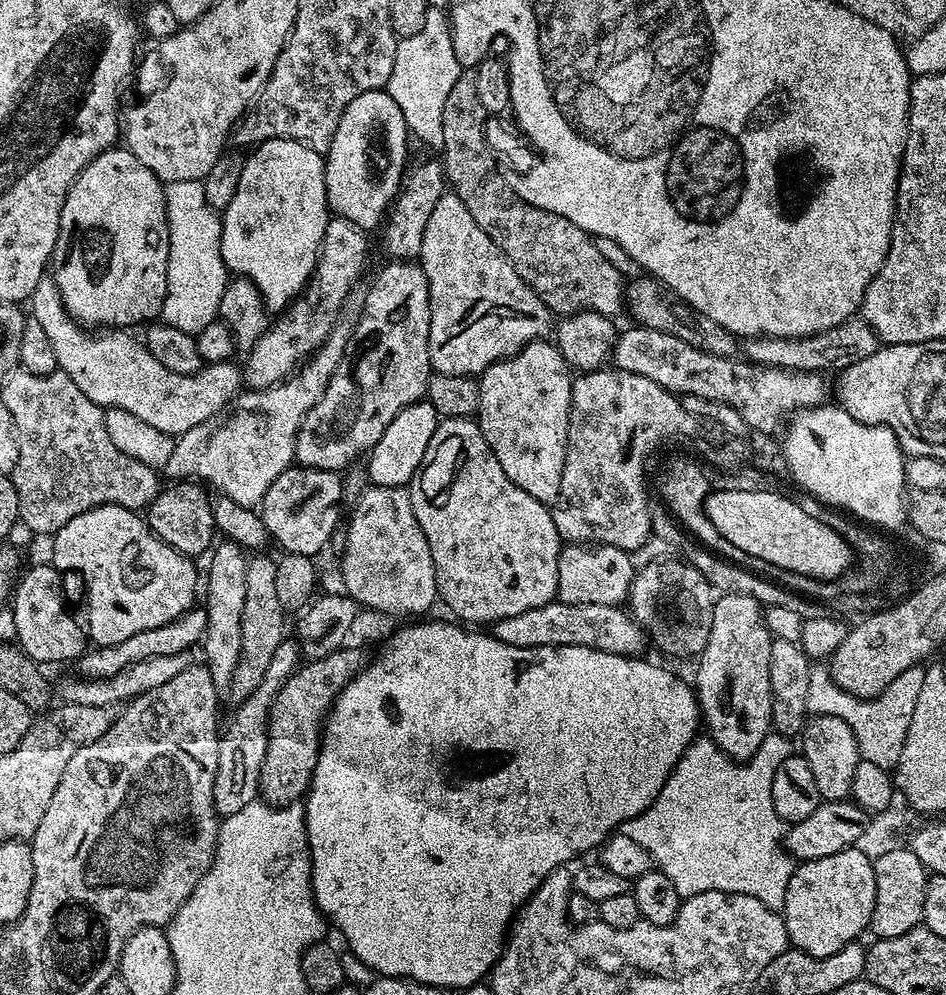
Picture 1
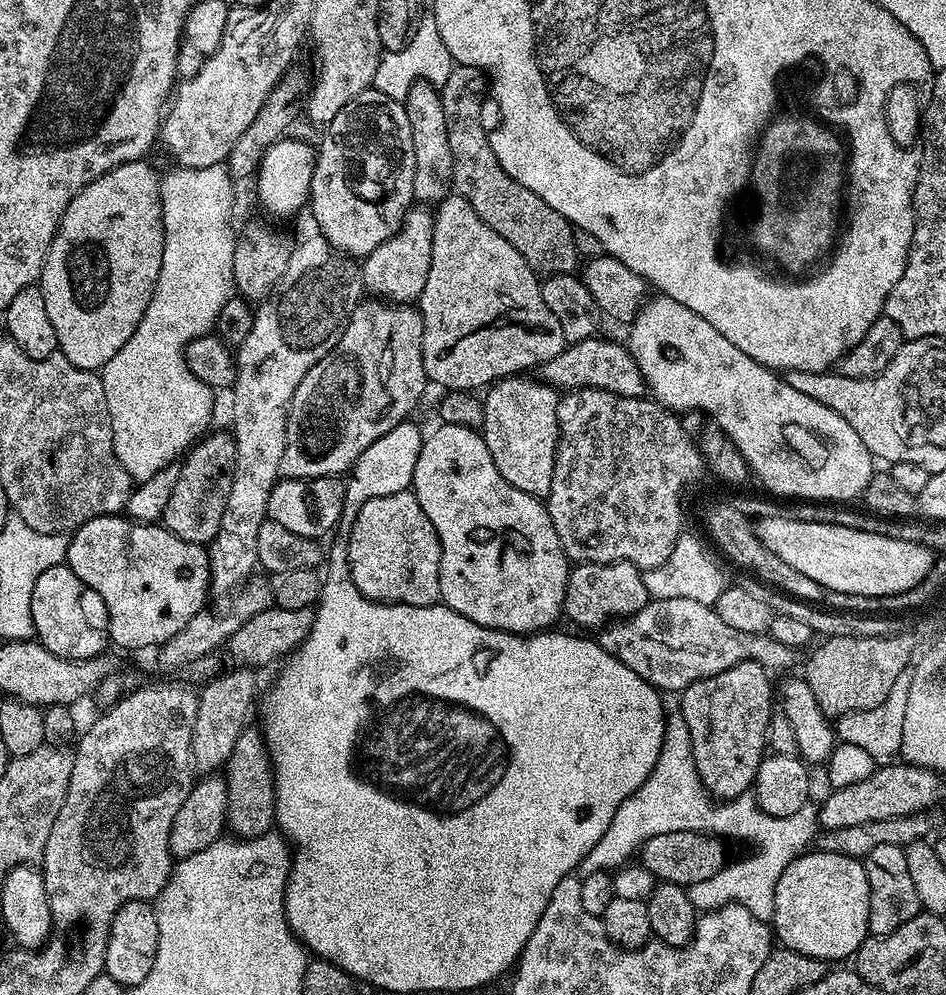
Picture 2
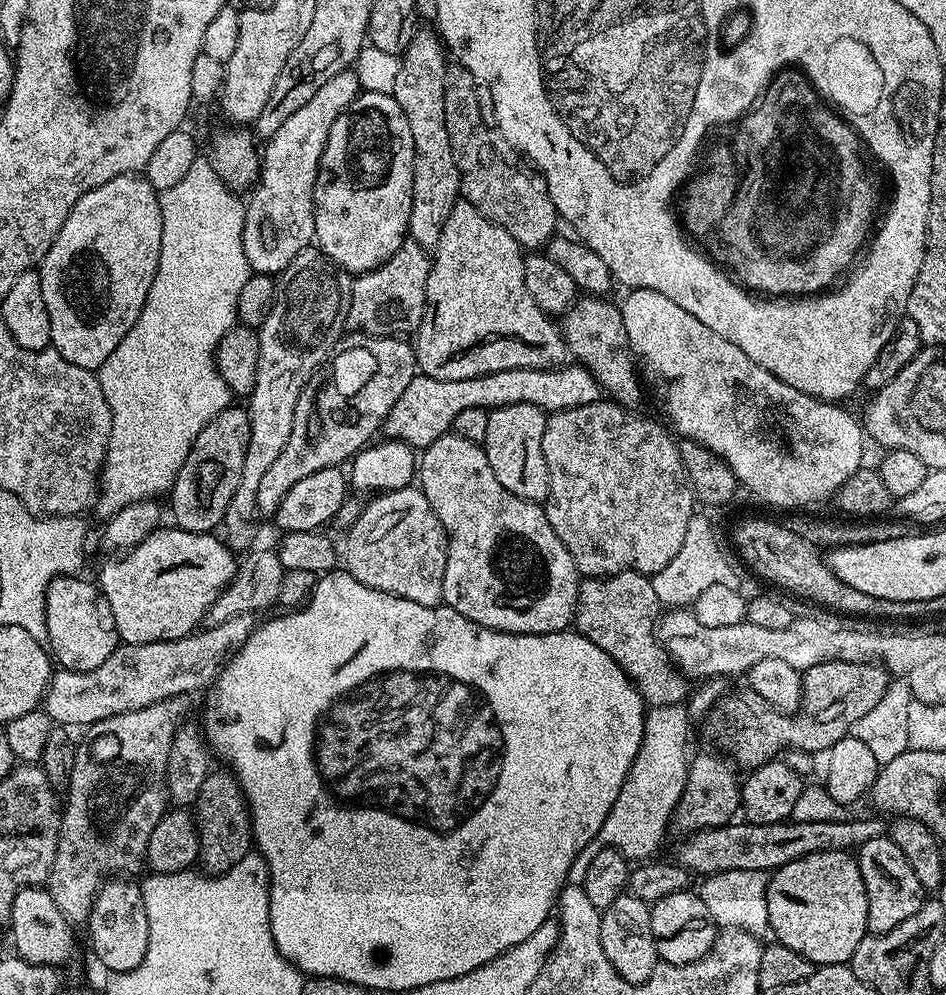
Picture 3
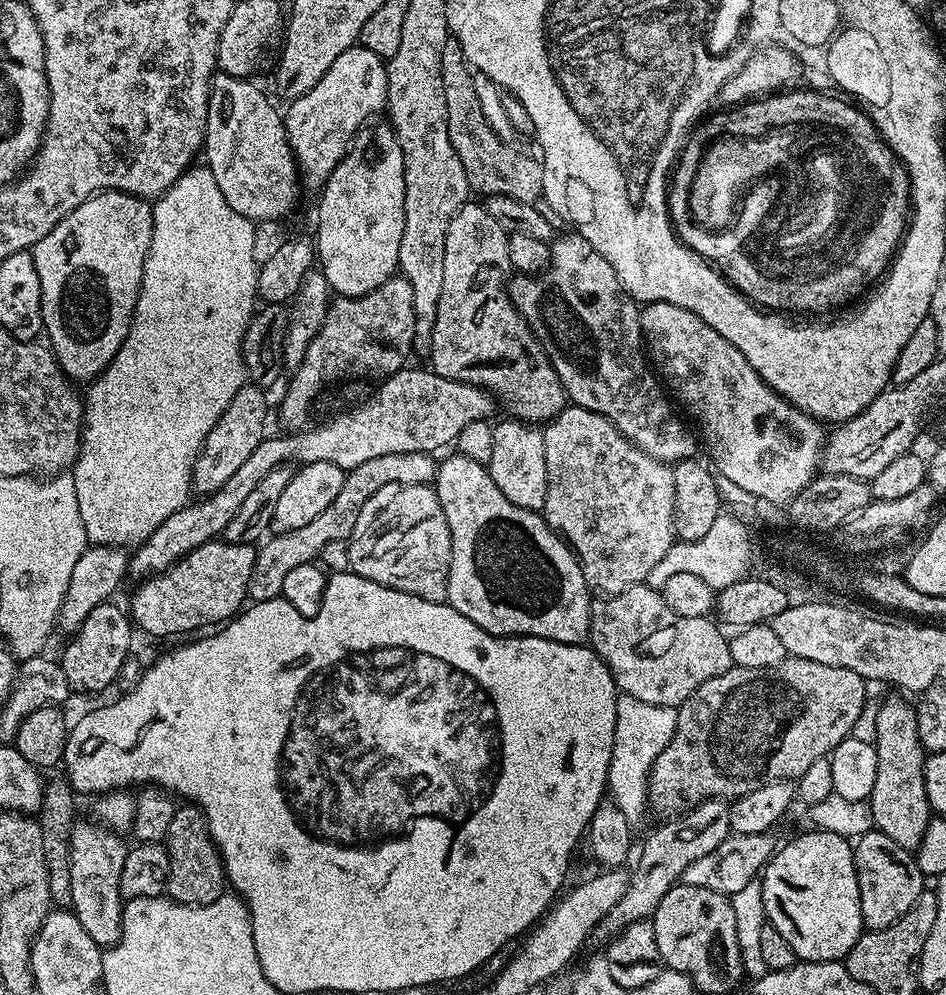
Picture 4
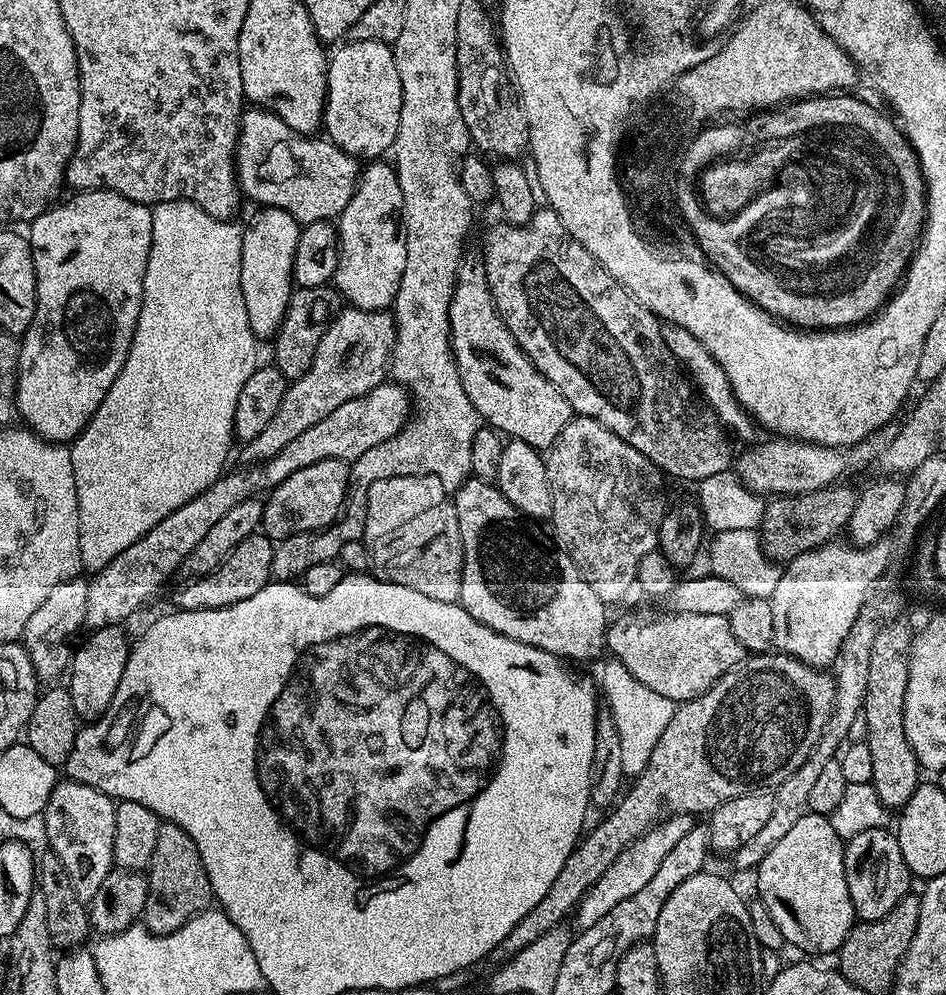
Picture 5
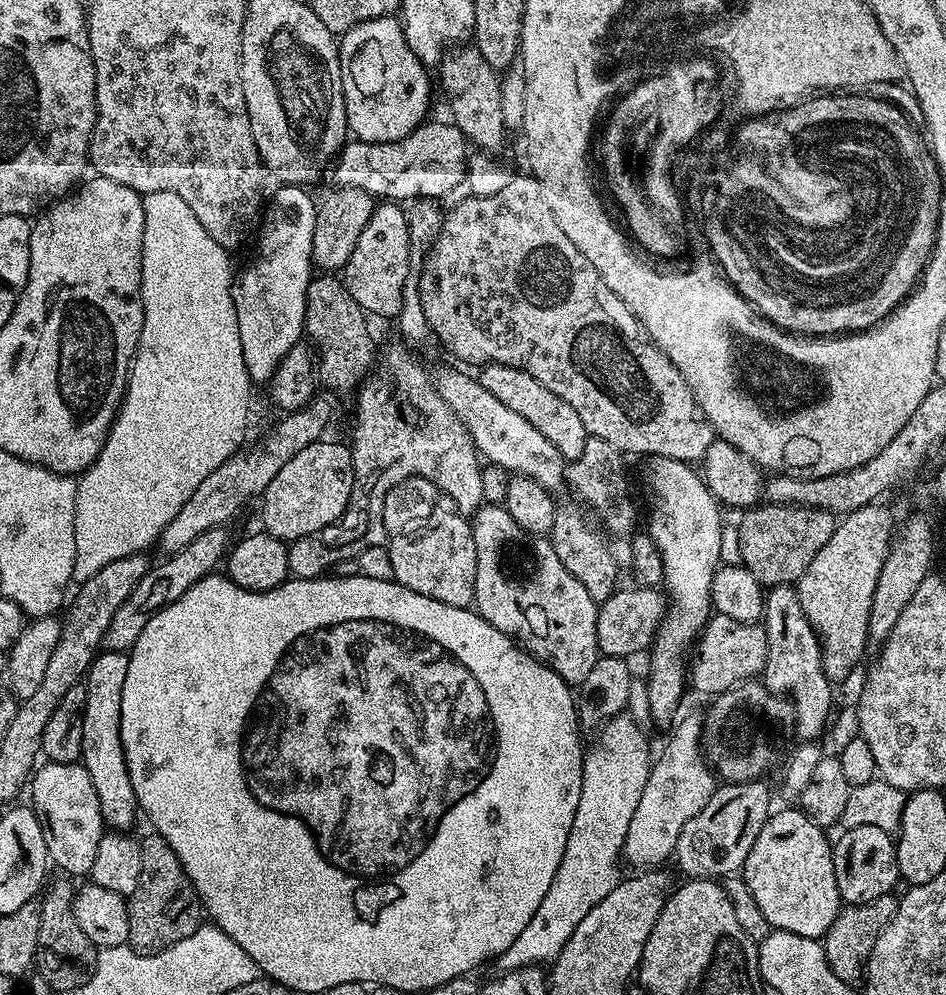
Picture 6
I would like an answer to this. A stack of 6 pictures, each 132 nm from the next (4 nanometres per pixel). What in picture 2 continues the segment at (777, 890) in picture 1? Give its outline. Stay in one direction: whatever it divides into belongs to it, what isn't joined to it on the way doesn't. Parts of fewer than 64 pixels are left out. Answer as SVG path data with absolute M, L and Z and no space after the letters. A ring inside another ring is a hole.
M676 710L667 717L662 754L658 754L658 762L650 778L646 778L640 789L633 796L628 796L618 810L614 810L614 819L610 821L610 826L606 826L606 834L602 834L594 850L586 854L579 871L584 876L595 872L611 873L625 867L637 855L640 845L654 834L675 832L703 832L717 838L729 836L732 840L745 840L753 844L756 849L752 856L744 856L733 864L732 861L725 863L714 878L689 884L686 891L690 902L701 913L720 908L723 904L741 904L750 910L750 914L754 914L754 918L768 922L774 914L774 890L778 878L782 878L782 870L809 851L818 835L818 812L815 807L805 806L798 810L798 814L774 818L758 806L752 794L717 802L700 781L692 757L692 744L688 741L686 718L682 718Z

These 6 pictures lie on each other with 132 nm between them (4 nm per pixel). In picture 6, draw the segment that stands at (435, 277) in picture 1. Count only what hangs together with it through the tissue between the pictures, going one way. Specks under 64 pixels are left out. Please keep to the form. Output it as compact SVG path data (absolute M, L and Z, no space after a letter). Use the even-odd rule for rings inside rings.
M485 364L479 369L478 379L486 390L490 390L490 394L494 394L494 398L498 398L498 402L510 406L510 410L515 410L517 414L522 414L522 418L526 418L530 426L534 426L542 435L550 438L550 442L554 442L565 461L577 460L582 450L586 450L586 442L590 437L578 410L574 410L570 402L562 402L562 398L558 398L554 390L546 390L546 386L538 382L538 378L530 378L530 374L510 366Z

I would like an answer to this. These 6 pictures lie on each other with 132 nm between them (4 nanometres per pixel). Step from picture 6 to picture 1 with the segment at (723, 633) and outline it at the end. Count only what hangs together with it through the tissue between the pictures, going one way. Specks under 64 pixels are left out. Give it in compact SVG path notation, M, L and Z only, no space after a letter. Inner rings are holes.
M568 544L560 549L556 595L567 604L620 606L629 599L633 575L634 567L629 553L623 552L621 548L605 544L595 546Z

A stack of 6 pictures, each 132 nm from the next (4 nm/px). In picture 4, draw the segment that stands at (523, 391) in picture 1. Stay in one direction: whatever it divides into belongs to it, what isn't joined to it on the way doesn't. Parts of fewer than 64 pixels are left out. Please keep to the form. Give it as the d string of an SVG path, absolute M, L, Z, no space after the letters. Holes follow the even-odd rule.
M504 418L504 421L492 424L494 430L494 450L490 454L488 473L494 478L498 490L514 502L514 506L543 509L546 498L546 450L544 434L537 425L515 418Z

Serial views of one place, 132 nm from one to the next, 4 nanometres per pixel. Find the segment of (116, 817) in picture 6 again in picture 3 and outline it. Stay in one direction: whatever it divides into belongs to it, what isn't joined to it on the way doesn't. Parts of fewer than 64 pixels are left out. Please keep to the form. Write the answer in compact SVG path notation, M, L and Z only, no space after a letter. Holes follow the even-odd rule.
M79 575L58 576L50 582L44 599L46 610L47 647L57 665L65 672L89 672L98 670L122 641L114 626L114 614L110 614L110 602L95 583L80 580Z

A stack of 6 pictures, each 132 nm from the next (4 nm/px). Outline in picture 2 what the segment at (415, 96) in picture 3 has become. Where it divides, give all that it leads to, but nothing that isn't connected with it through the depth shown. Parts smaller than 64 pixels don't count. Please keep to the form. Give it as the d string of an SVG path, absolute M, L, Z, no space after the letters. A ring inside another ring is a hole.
M417 83L402 103L406 118L410 118L410 138L414 138L414 197L420 202L444 200L453 191L454 158L450 158L450 138L446 134L440 93L429 83Z

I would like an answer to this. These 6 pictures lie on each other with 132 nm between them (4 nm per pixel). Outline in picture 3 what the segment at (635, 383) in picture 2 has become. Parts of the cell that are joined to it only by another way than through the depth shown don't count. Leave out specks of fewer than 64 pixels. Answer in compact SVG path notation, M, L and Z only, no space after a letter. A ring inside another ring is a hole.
M565 363L555 368L519 368L487 372L485 376L461 380L439 380L418 374L402 390L402 398L394 402L388 419L384 421L383 435L389 440L401 440L415 450L429 448L440 436L449 435L454 418L462 410L471 408L501 408L511 404L538 406L546 414L570 410L578 406L590 406L601 399L600 383L582 365Z

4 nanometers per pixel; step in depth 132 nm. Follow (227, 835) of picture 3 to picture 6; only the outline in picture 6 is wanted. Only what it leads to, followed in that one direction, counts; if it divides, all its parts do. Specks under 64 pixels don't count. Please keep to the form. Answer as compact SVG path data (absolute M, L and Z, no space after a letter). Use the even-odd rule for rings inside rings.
M155 830L140 840L142 854L142 875L138 878L138 887L134 894L127 897L129 914L129 938L127 945L142 956L153 956L166 950L182 938L190 938L194 930L205 923L206 913L200 902L200 895L190 882L178 854L170 850L170 842L162 838Z

